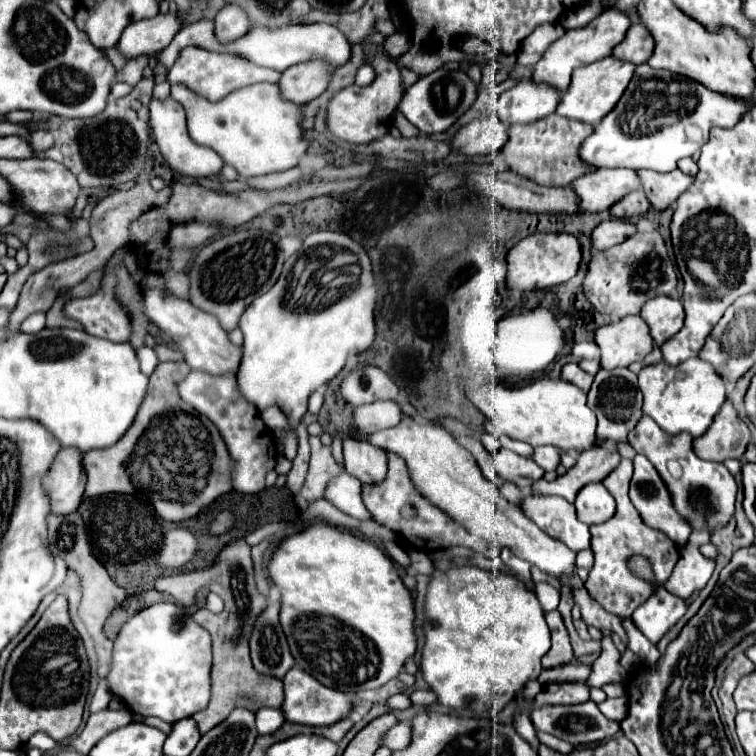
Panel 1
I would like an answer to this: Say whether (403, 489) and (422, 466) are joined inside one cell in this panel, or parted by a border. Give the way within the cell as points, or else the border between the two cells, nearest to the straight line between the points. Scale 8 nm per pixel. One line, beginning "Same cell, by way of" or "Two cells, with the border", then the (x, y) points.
Two cells, with the border (387, 452), (395, 453), (398, 457), (404, 459), (414, 487), (420, 492), (420, 495), (423, 495), (428, 501), (431, 501), (436, 507), (440, 508)

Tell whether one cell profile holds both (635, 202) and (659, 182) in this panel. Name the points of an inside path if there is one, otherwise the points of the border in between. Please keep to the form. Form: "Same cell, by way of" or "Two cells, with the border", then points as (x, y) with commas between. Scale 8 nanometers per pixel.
Two cells, with the border (641, 190), (643, 190), (643, 192), (646, 194), (646, 197), (648, 198), (648, 201), (652, 204), (653, 211)

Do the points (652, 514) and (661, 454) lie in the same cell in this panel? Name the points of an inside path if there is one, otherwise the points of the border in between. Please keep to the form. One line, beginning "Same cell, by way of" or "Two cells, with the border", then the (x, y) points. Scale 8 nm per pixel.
Two cells, with the border (637, 454), (645, 455), (658, 470), (660, 477), (668, 486), (669, 494), (671, 494), (673, 499), (673, 506), (684, 519), (688, 520), (690, 526)

